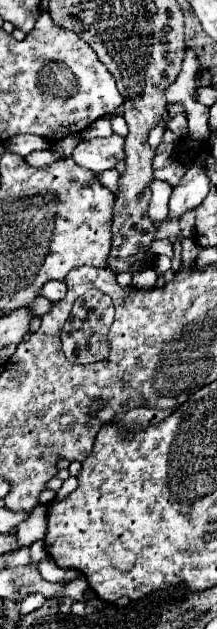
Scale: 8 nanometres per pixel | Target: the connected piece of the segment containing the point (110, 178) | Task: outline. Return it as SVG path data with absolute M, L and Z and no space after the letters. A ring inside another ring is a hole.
M106 170L106 172L100 172L100 174L98 174L98 180L100 180L102 186L110 188L112 192L118 192L118 188L120 188L120 184L118 184L118 180L120 180L118 170Z

